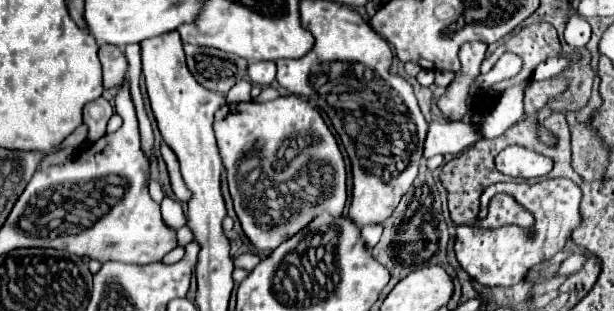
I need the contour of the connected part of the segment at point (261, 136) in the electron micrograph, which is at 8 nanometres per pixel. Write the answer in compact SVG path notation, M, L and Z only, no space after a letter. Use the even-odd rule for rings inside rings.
M280 96L264 104L226 104L216 112L214 130L236 216L244 234L258 250L274 250L320 212L342 214L346 204L342 152L320 112L302 96ZM254 152L258 154L260 168L248 168Z

